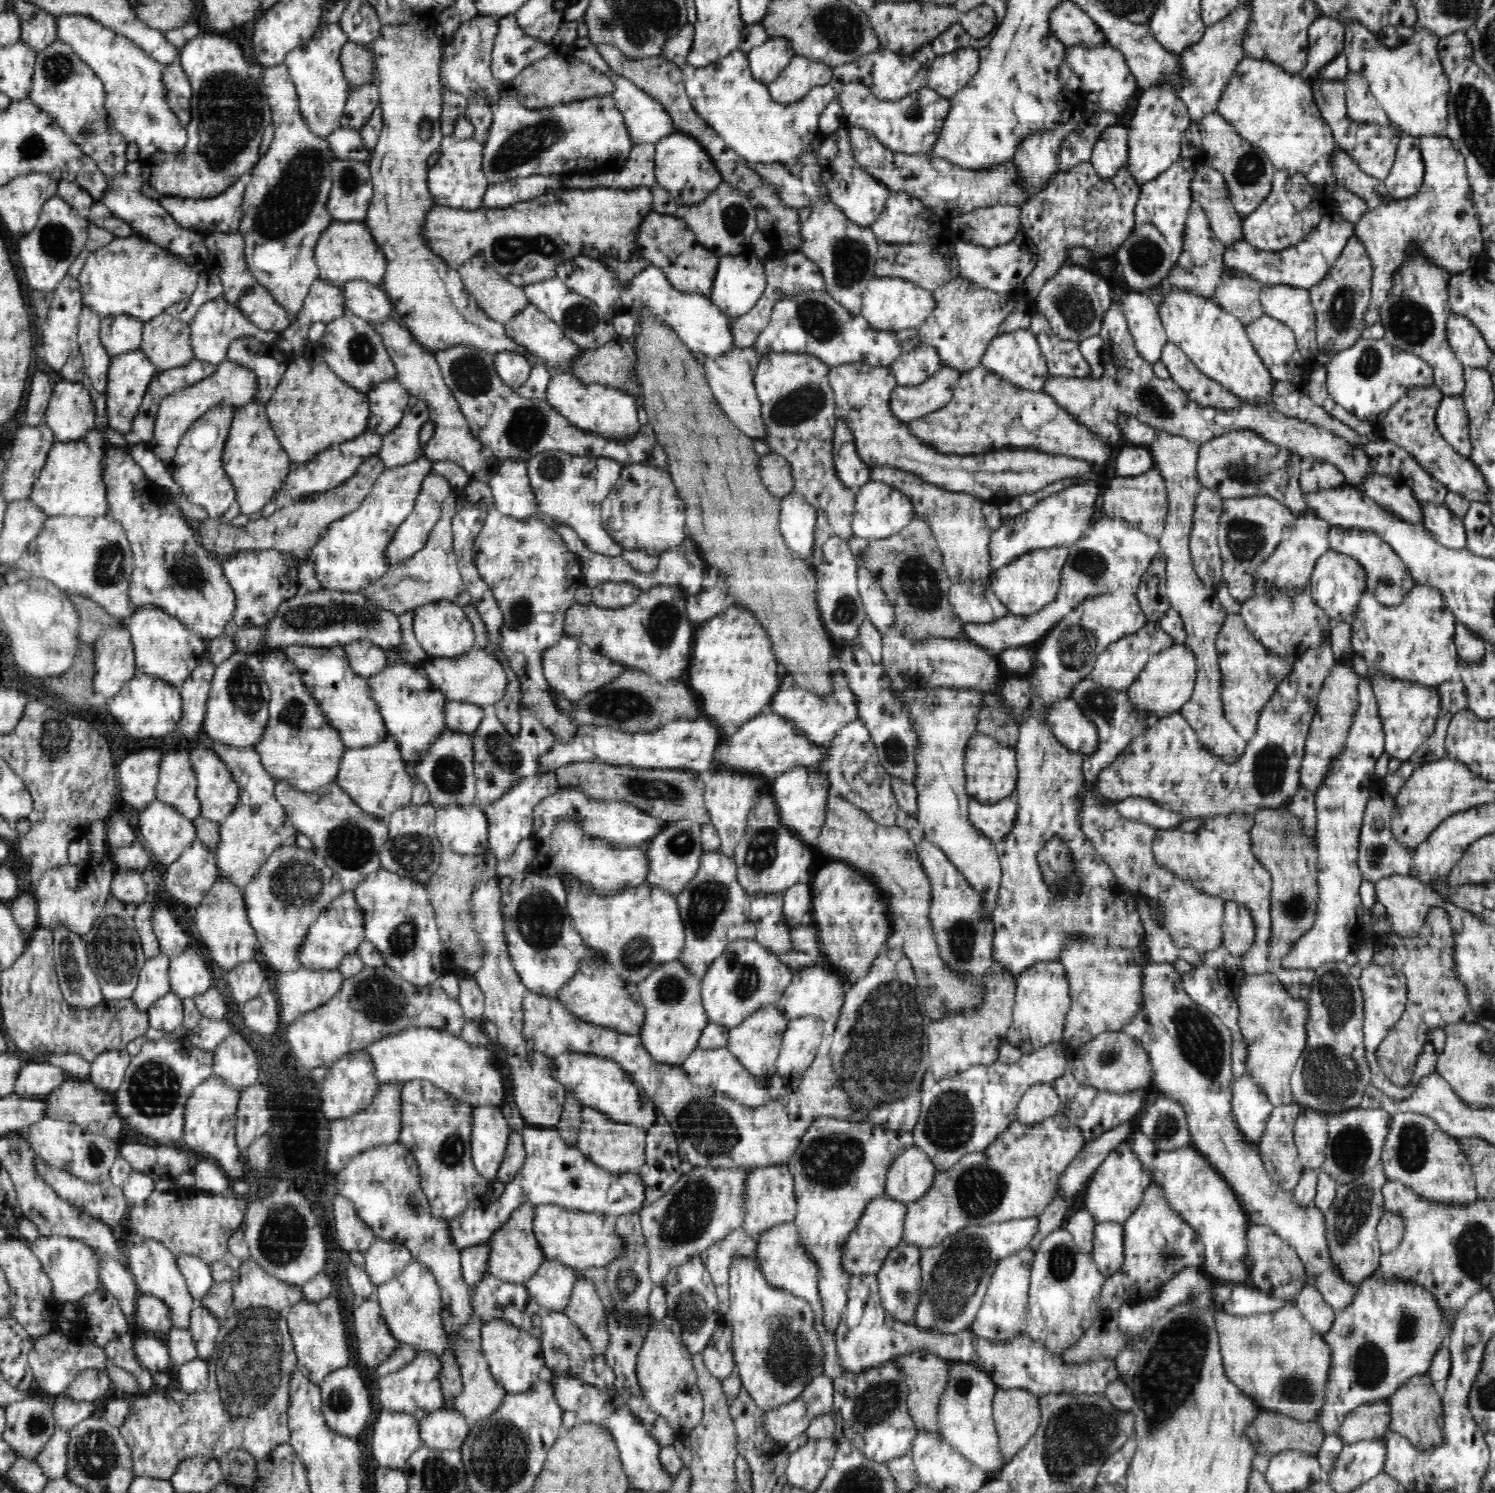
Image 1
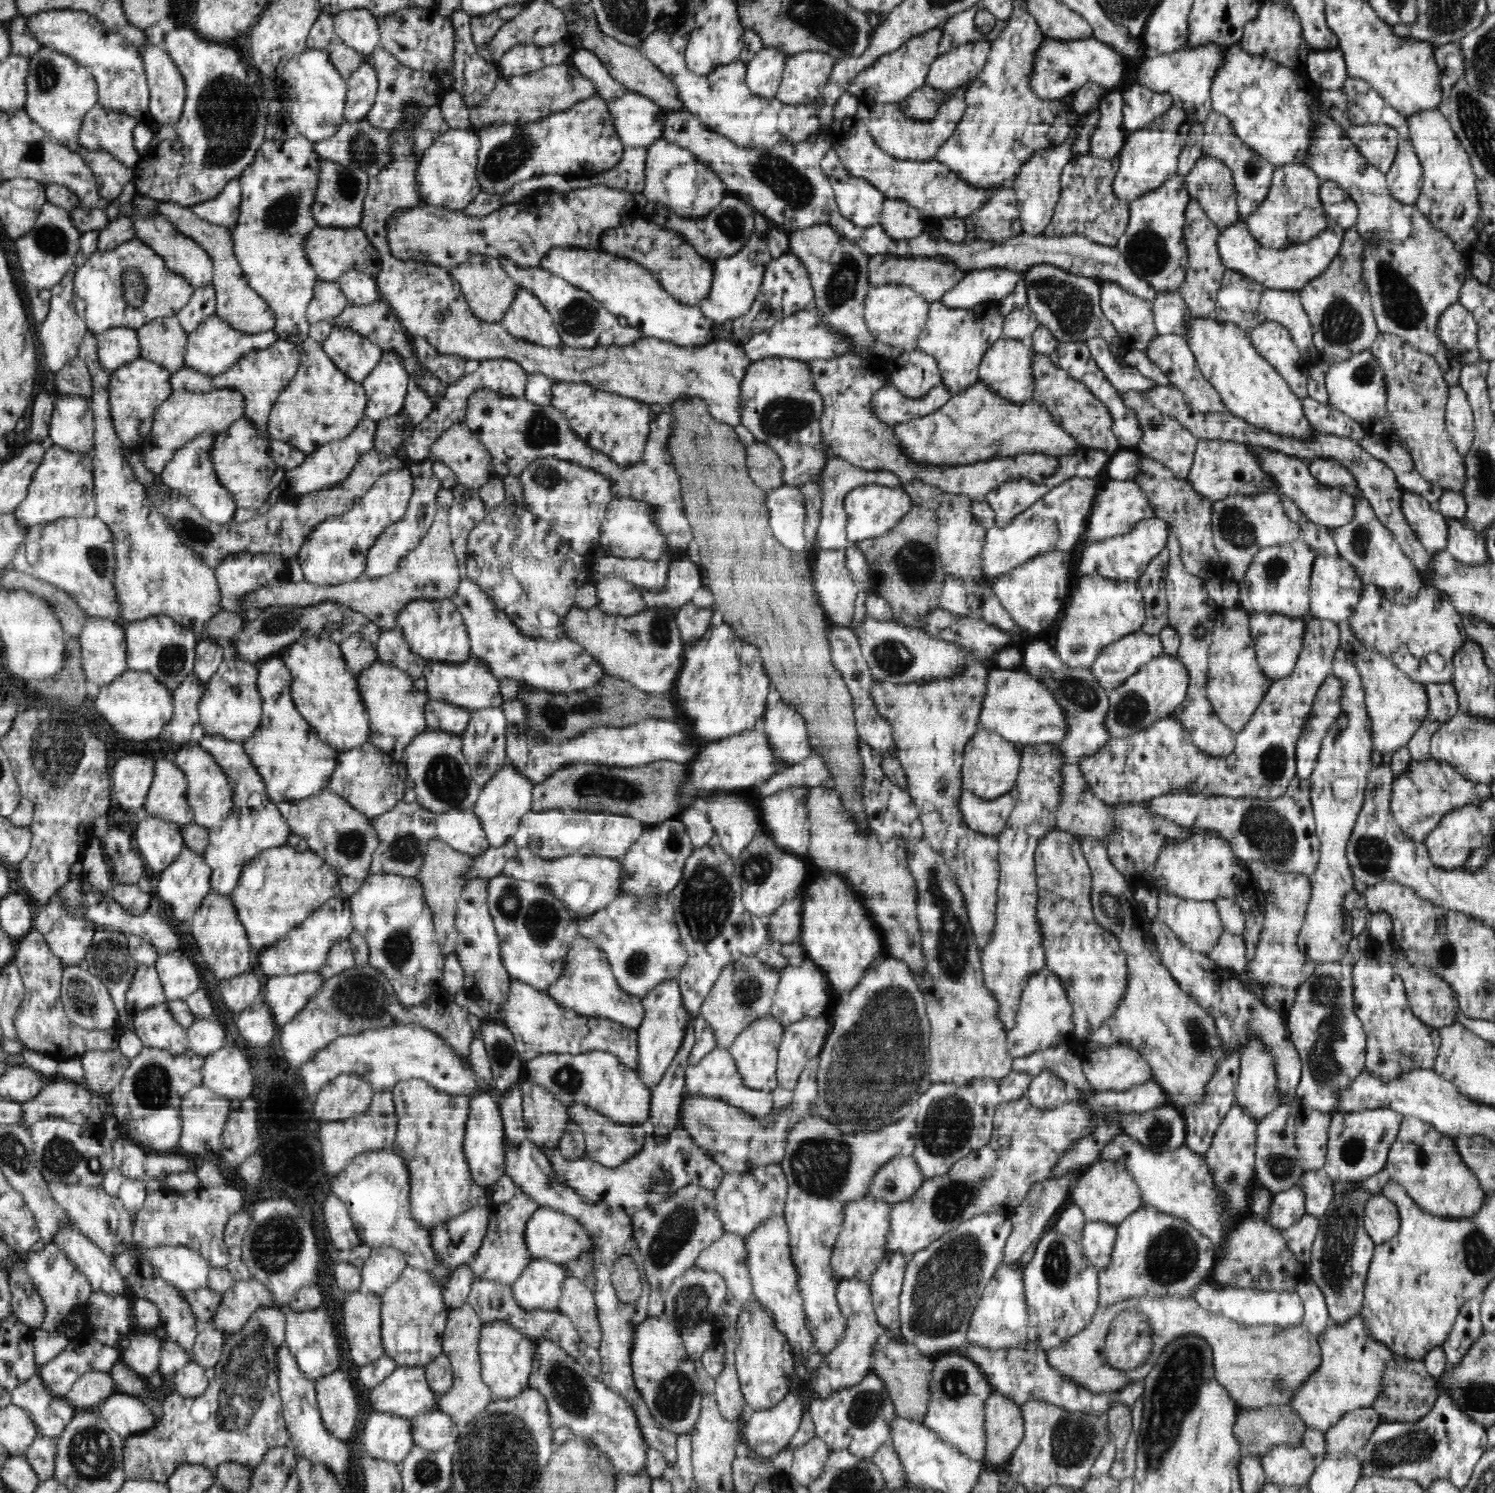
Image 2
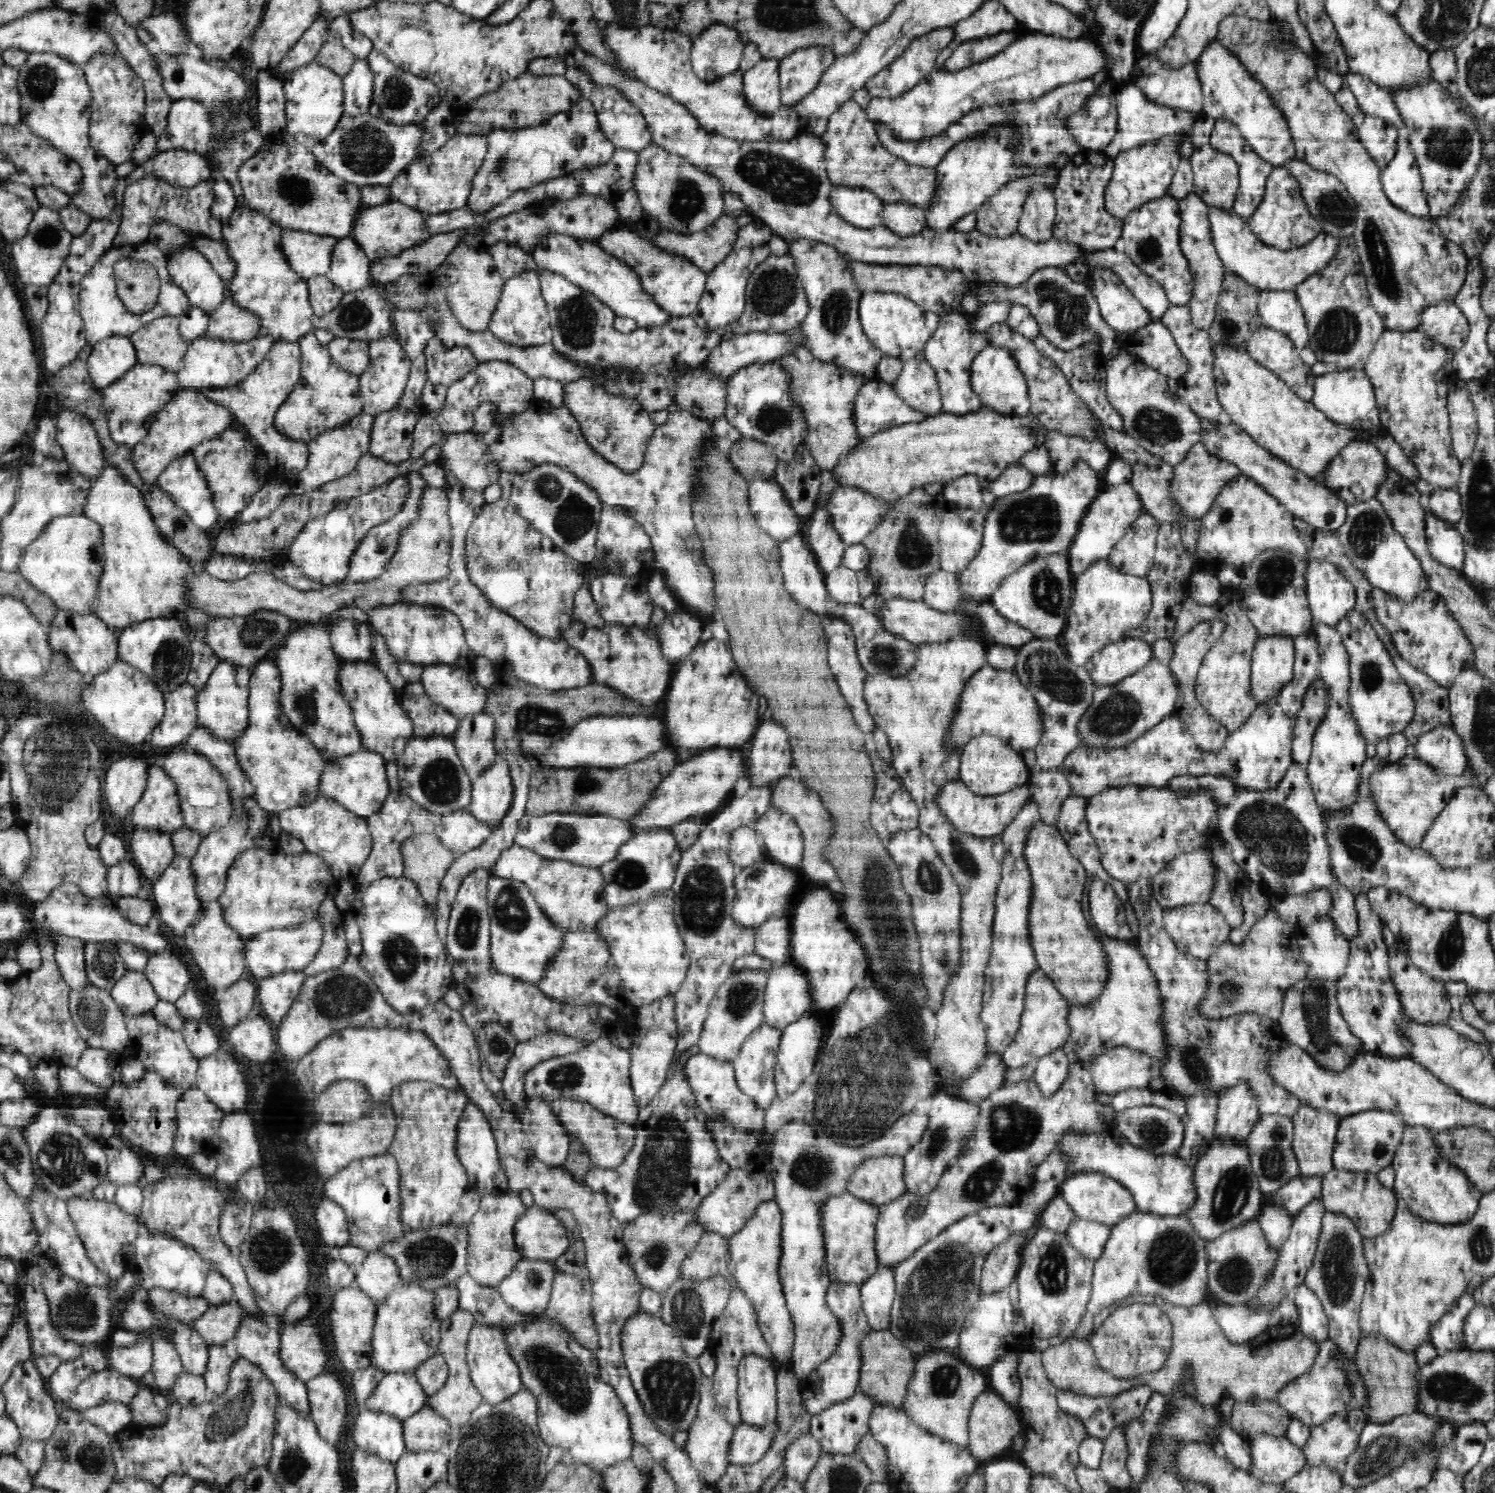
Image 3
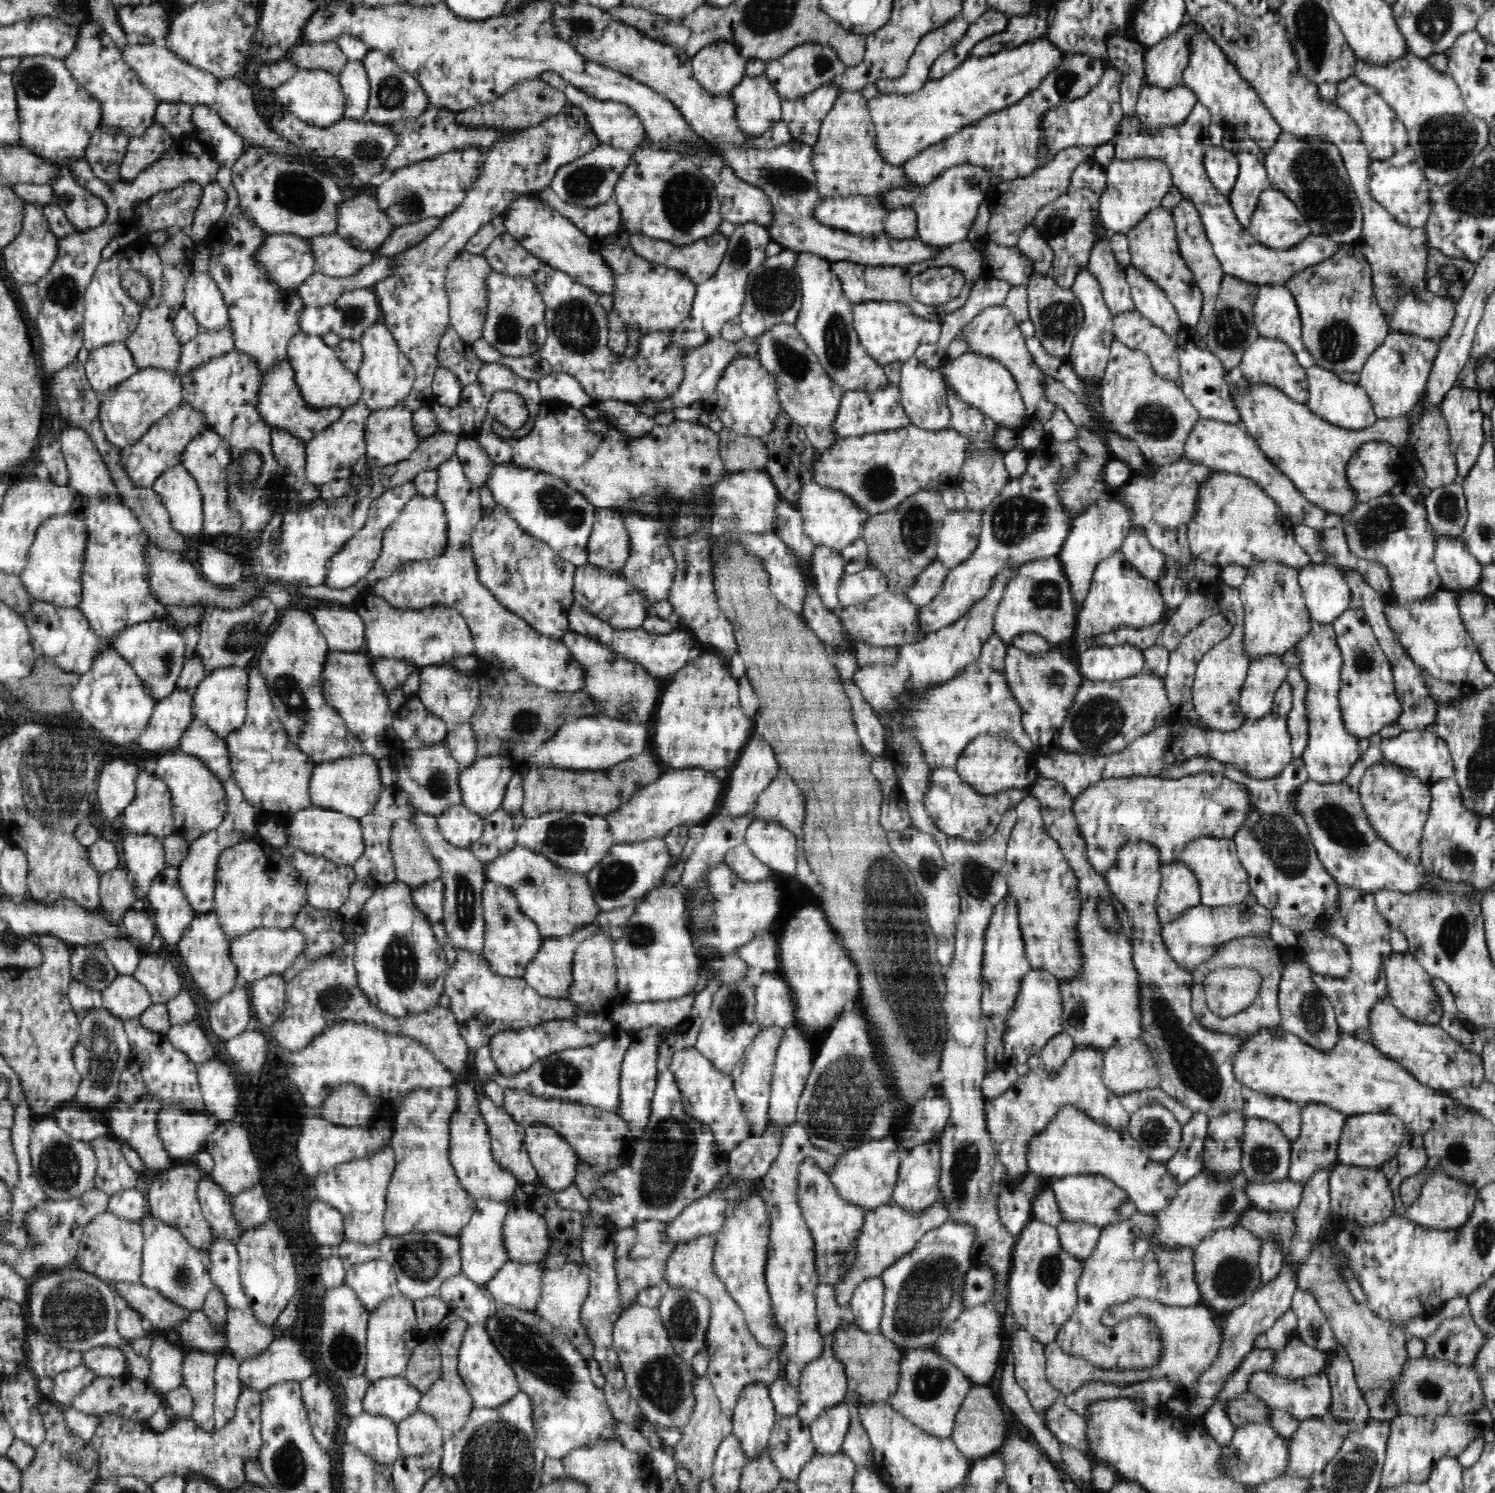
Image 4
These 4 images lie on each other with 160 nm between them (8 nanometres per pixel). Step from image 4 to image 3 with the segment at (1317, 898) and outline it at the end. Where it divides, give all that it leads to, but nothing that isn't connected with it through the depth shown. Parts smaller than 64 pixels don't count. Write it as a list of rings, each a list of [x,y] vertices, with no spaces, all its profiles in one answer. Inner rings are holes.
[[[1293,762],[1277,786],[1267,791],[1240,788],[1226,776],[1214,777],[1210,775],[1176,776],[1176,778],[1170,779],[1168,787],[1179,796],[1186,796],[1190,793],[1195,795],[1200,791],[1210,794],[1212,802],[1216,806],[1214,812],[1217,813],[1219,834],[1226,840],[1227,849],[1234,861],[1247,872],[1249,882],[1254,881],[1261,884],[1268,896],[1270,893],[1277,893],[1278,896],[1274,896],[1273,899],[1279,900],[1288,895],[1325,888],[1334,900],[1334,910],[1328,916],[1348,940],[1358,938],[1360,931],[1358,911],[1355,910],[1355,896],[1330,873],[1330,847],[1327,845],[1324,833],[1323,813],[1320,812],[1316,799],[1314,799],[1305,767]]]

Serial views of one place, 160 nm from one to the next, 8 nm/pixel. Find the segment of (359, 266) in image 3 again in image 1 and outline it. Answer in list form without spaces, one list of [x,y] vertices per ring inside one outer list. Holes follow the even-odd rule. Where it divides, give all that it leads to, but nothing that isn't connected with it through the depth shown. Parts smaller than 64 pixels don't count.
[[[354,279],[347,282],[342,289],[345,308],[351,310],[354,316],[372,325],[395,318],[395,307],[381,286]]]

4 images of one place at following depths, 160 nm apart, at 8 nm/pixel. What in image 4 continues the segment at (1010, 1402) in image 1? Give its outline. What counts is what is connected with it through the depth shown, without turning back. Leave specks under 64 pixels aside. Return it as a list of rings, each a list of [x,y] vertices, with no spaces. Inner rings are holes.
[[[989,1384],[974,1385],[964,1402],[962,1402],[962,1408],[960,1408],[955,1419],[954,1433],[951,1434],[951,1440],[968,1459],[983,1459],[994,1455],[994,1452],[1000,1446],[1003,1446],[1008,1426],[1007,1412],[1005,1412],[995,1388]]]

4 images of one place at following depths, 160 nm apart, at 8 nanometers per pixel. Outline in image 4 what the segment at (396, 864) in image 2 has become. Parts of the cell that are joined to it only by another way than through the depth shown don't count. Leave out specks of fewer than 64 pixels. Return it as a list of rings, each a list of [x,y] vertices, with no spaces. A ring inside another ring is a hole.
[[[397,784],[383,787],[374,810],[359,819],[363,830],[364,847],[362,856],[360,856],[352,866],[354,873],[356,873],[356,880],[362,881],[367,885],[390,883],[397,880],[394,861],[390,850],[390,833],[395,820],[413,820],[415,810],[416,808],[411,803],[409,796]]]

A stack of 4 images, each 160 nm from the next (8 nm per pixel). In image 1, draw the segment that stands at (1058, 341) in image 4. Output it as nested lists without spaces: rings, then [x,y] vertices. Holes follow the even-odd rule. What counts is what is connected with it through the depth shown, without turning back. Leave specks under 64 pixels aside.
[[[1066,264],[1054,278],[1047,279],[1035,299],[1039,312],[1044,314],[1058,337],[1079,343],[1099,334],[1105,312],[1110,306],[1110,285],[1107,278],[1097,272]]]

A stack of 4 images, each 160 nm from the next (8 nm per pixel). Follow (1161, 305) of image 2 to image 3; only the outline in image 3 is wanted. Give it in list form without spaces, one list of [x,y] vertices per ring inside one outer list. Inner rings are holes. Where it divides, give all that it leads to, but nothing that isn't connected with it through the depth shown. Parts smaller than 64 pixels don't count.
[[[1171,304],[1158,321],[1172,333],[1178,348],[1189,362],[1189,371],[1180,380],[1176,395],[1182,398],[1201,418],[1218,421],[1218,416],[1220,416],[1223,408],[1218,401],[1218,397],[1216,397],[1216,387],[1214,387],[1214,375],[1212,375],[1212,360],[1214,360],[1214,357],[1212,357],[1212,351],[1210,351],[1209,331],[1198,328],[1191,321],[1189,305],[1176,306]]]

